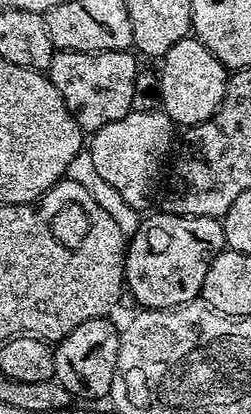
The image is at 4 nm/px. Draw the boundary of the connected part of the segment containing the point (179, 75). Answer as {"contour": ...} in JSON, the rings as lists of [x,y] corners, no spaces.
{"contour":[[[189,38],[170,46],[159,65],[160,102],[162,111],[171,118],[173,125],[191,126],[212,119],[220,109],[228,89],[229,69],[205,44]]]}

